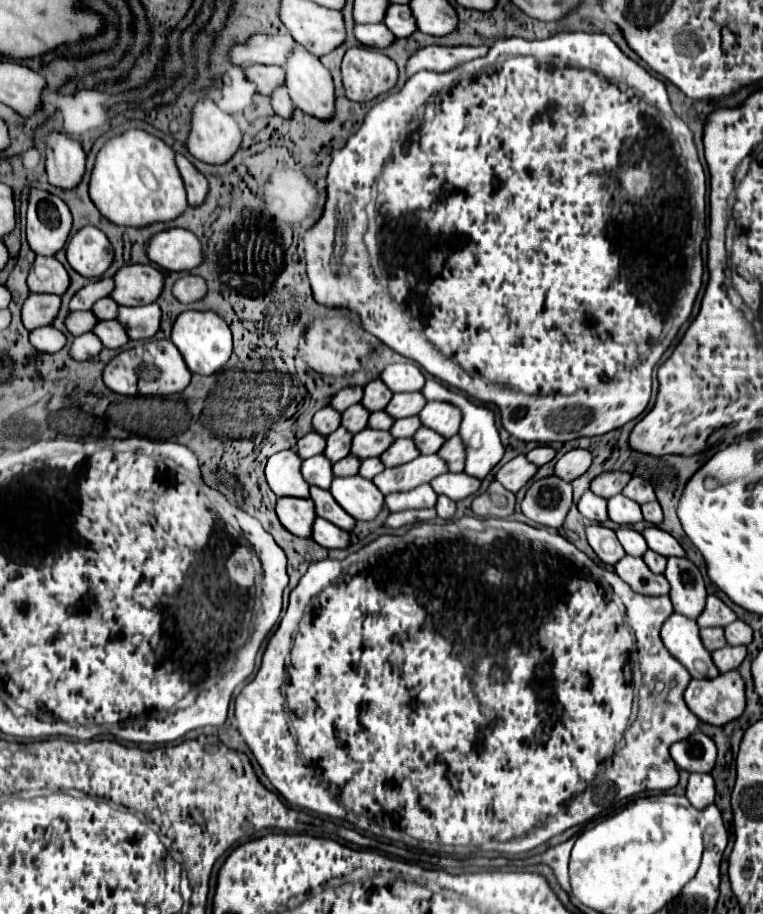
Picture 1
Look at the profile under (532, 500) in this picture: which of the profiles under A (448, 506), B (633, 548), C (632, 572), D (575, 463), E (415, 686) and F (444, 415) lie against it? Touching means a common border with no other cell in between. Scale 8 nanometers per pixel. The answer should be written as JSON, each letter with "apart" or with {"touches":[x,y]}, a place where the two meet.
{"A":"apart","B":"apart","C":"apart","D":{"touches":[562,478]},"E":{"touches":[547,527]},"F":"apart"}

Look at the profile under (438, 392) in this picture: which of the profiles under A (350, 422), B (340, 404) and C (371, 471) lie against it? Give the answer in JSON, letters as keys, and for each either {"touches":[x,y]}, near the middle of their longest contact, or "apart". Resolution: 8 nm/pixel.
{"A":"apart","B":"apart","C":"apart"}

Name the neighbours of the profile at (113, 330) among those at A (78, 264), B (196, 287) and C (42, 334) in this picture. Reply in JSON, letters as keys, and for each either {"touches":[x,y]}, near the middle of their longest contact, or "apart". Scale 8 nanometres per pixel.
{"A":"apart","B":"apart","C":"apart"}

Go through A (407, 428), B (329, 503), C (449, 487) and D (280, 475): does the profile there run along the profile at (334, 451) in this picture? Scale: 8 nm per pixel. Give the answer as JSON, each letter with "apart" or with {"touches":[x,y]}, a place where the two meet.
{"A":"apart","B":"apart","C":"apart","D":"apart"}

